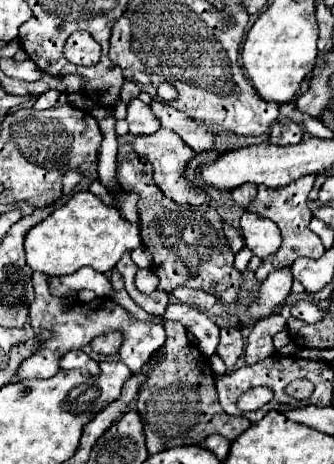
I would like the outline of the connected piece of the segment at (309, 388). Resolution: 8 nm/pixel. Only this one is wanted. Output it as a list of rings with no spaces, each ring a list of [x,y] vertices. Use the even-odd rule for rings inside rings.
[[[296,379],[289,383],[285,389],[295,399],[309,399],[313,390],[313,384],[307,379]]]

